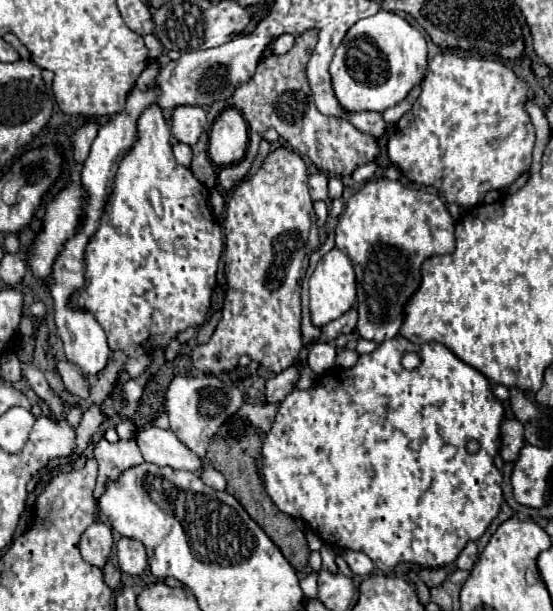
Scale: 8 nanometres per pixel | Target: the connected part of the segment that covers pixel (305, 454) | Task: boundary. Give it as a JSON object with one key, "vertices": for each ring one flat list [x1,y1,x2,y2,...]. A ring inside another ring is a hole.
{"vertices":[[397,336,397,338,393,338,393,342,385,340,375,352,359,356,359,362,355,368,331,374,315,388,293,390,281,402,273,428,267,432,267,436,263,440,263,450,261,450,261,456,263,456,261,472,263,472,265,488,281,512,287,512,293,518,297,518,297,516,303,518,315,530,315,534,331,546,337,546,343,550,365,552,375,562,375,568,385,574,393,574,393,568,397,566,397,562,415,562,415,564,421,564,427,568,439,568,445,564,453,564,469,540,479,540,483,536,483,532,487,530,491,520,499,514,499,508,503,504,503,494,501,494,503,476,493,464,493,458,499,452,497,432,499,432,501,420,503,420,503,406,491,394,491,384,489,384,489,380,485,380,485,376,481,376,469,364,459,360,443,344,429,342,429,344,417,346,409,340,405,340,403,336],[405,352,417,352,421,356,421,364,417,366,417,370,405,370,401,366,401,356],[469,440,479,440,479,444,481,444,479,454,467,452],[367,454,371,458,365,464,363,456,367,456]]}

